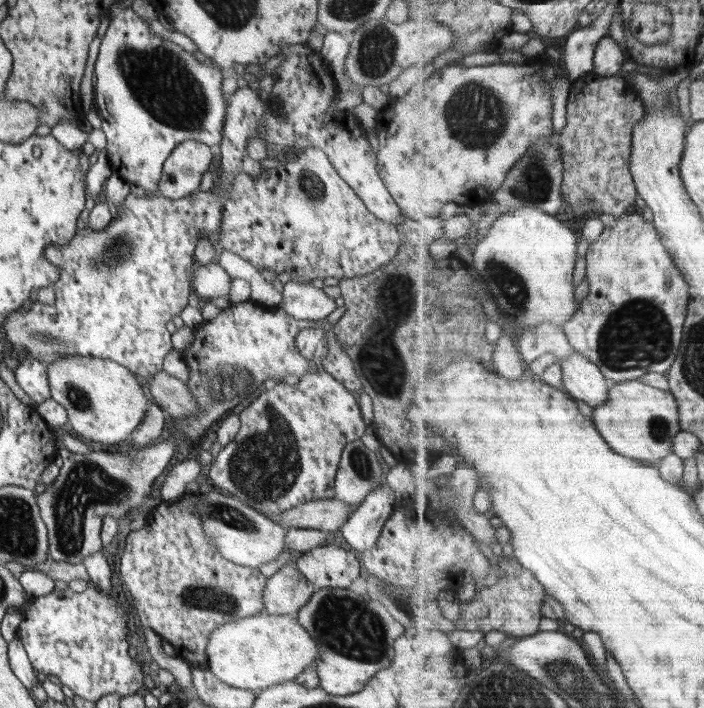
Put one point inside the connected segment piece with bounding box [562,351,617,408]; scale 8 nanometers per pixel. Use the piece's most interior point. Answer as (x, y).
(585, 380)

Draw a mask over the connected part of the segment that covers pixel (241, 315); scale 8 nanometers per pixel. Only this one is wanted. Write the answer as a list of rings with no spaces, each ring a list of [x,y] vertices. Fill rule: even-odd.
[[[250,301],[231,304],[229,308],[222,309],[215,320],[196,326],[192,332],[194,342],[181,353],[190,372],[190,379],[185,385],[202,411],[187,418],[169,418],[163,437],[176,436],[184,442],[185,438],[189,438],[194,446],[212,423],[220,422],[219,419],[231,412],[247,395],[256,392],[264,381],[274,379],[279,382],[288,375],[302,378],[306,373],[316,371],[318,367],[314,360],[304,358],[295,344],[298,332],[315,327],[322,329],[318,322],[292,318],[278,307]]]

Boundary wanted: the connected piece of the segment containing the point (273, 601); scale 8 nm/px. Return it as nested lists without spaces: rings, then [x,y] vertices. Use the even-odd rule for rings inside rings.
[[[291,563],[268,577],[262,592],[264,612],[272,615],[292,615],[310,600],[314,594],[314,586]]]

